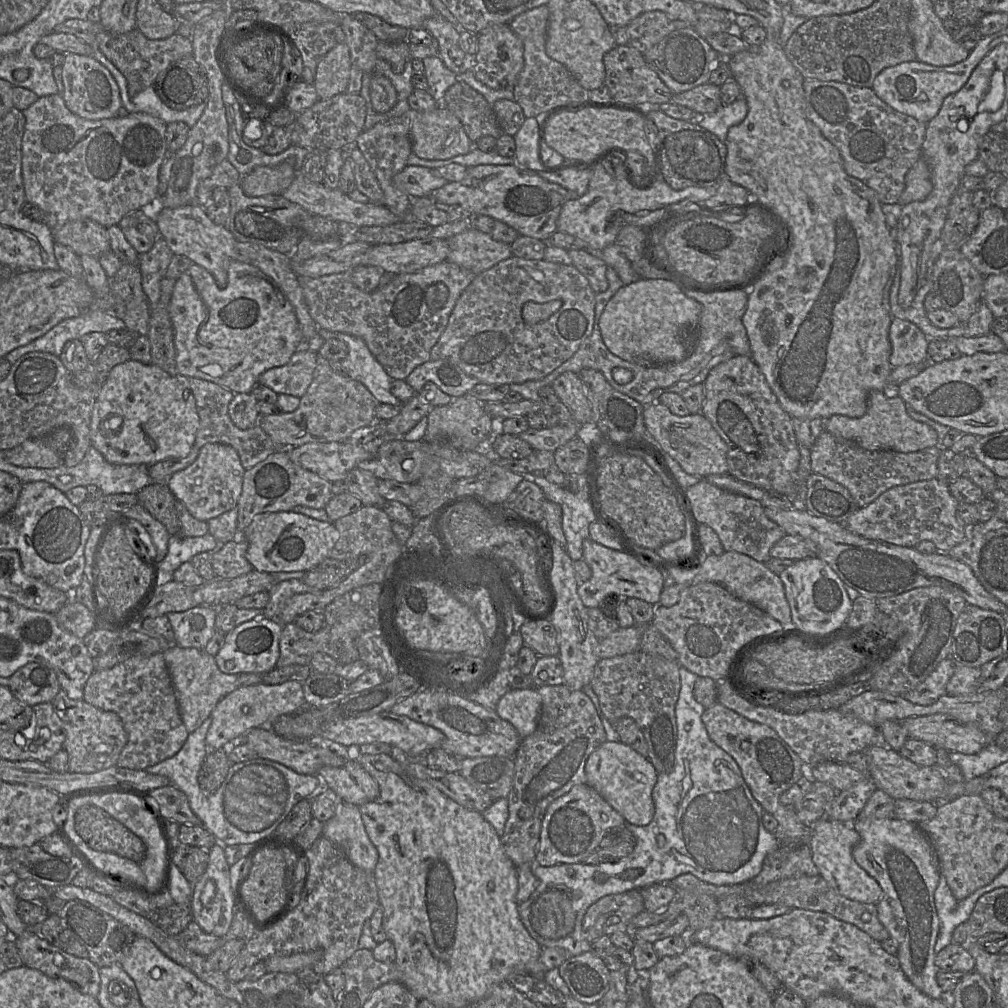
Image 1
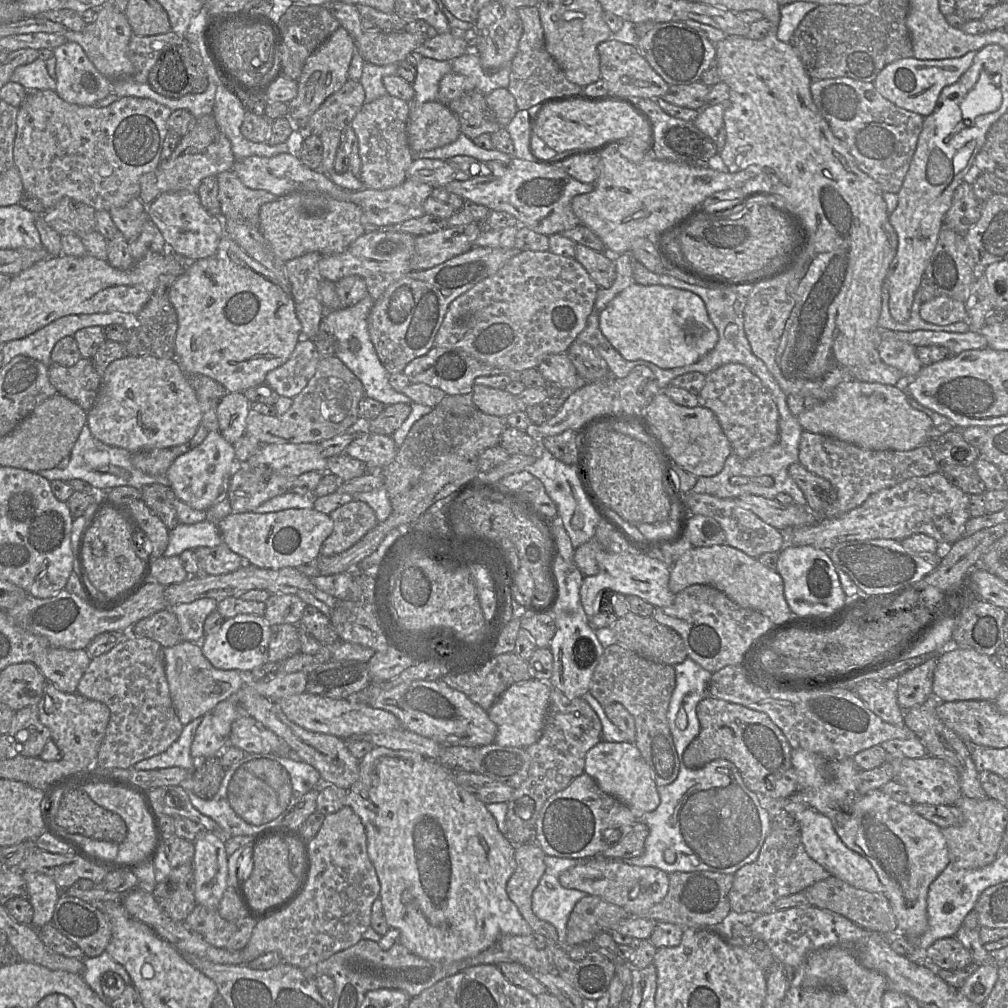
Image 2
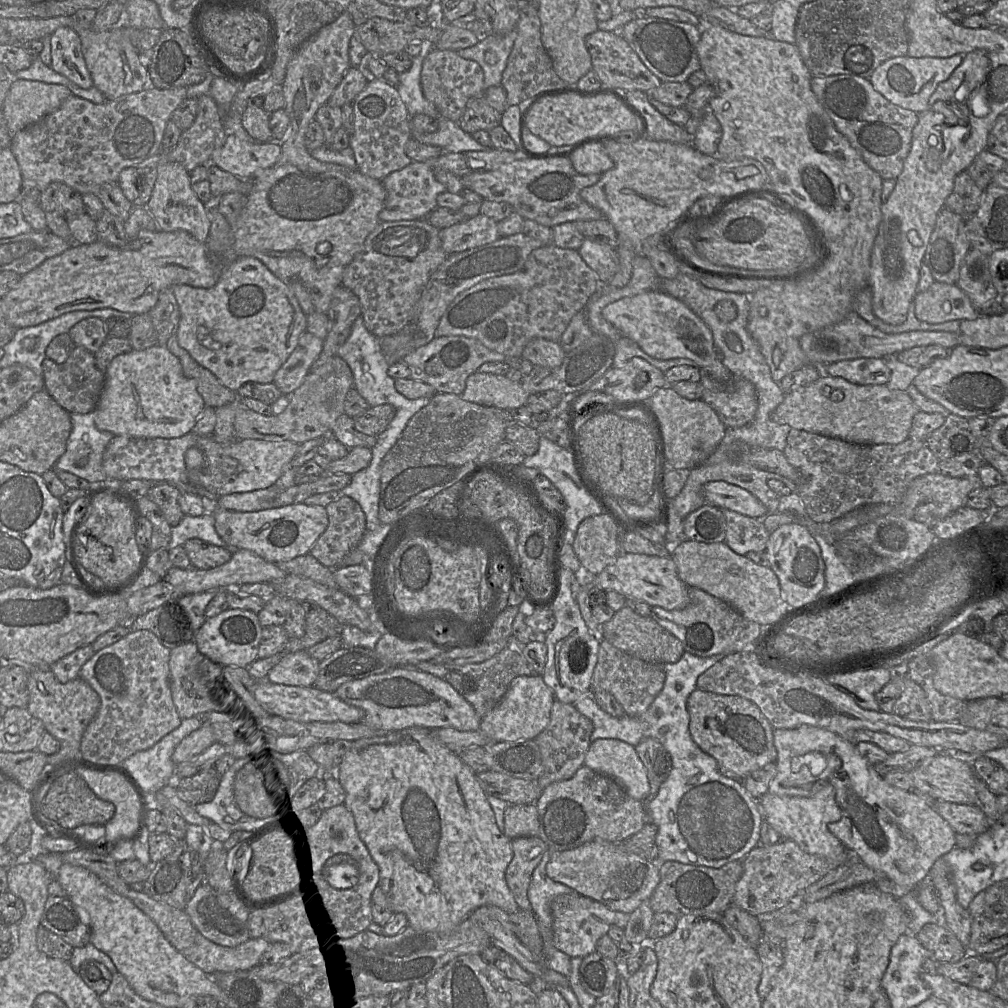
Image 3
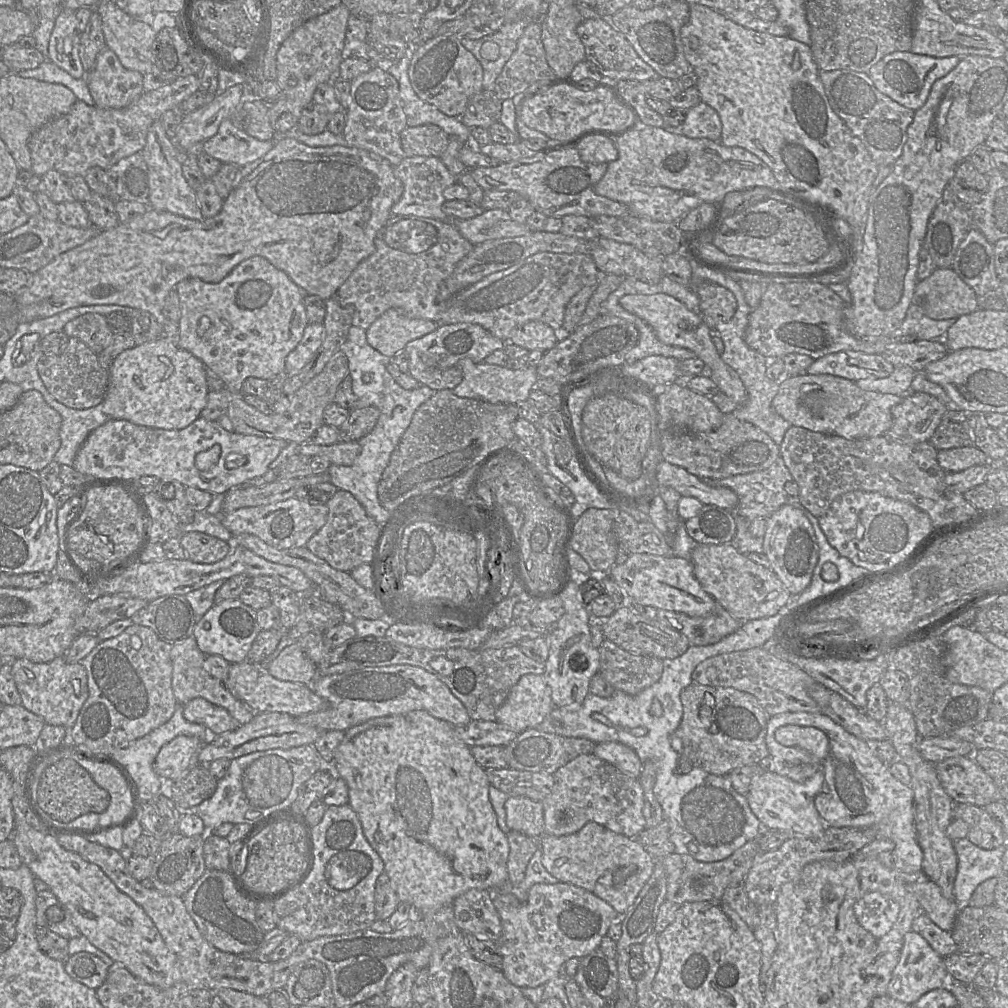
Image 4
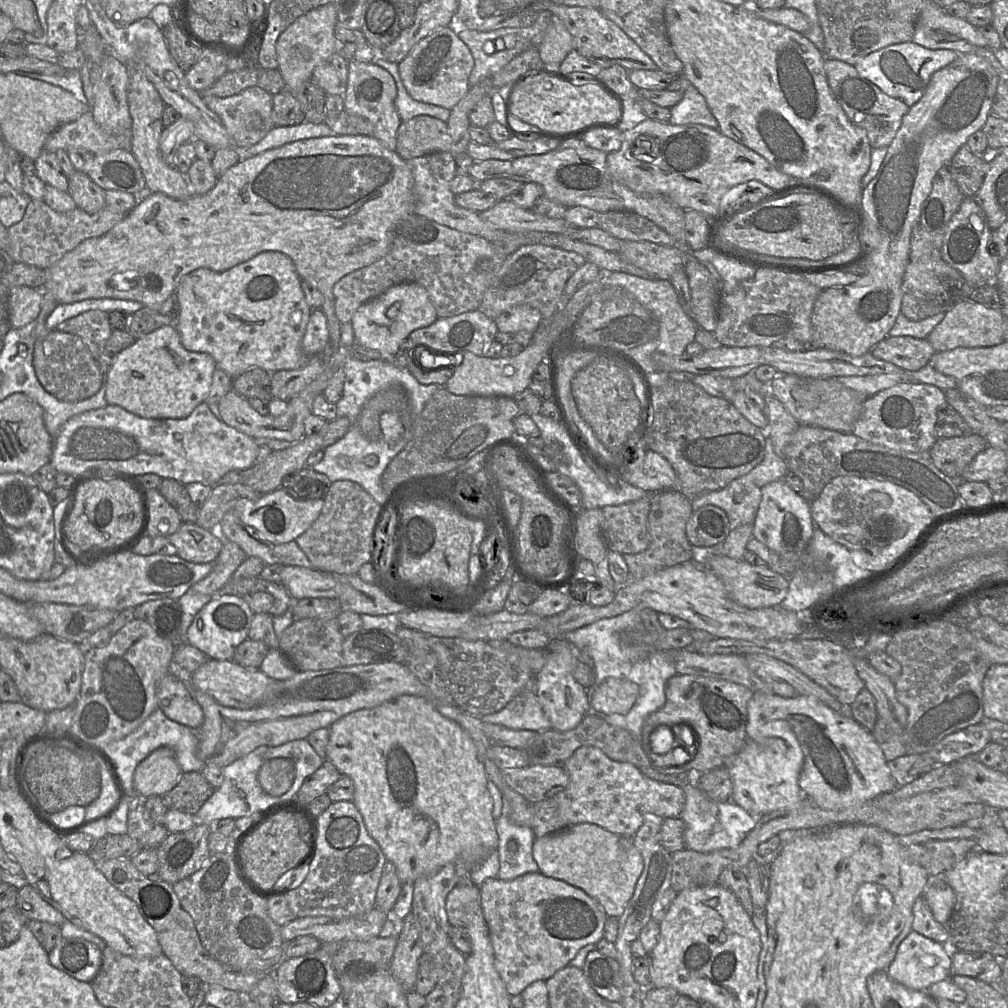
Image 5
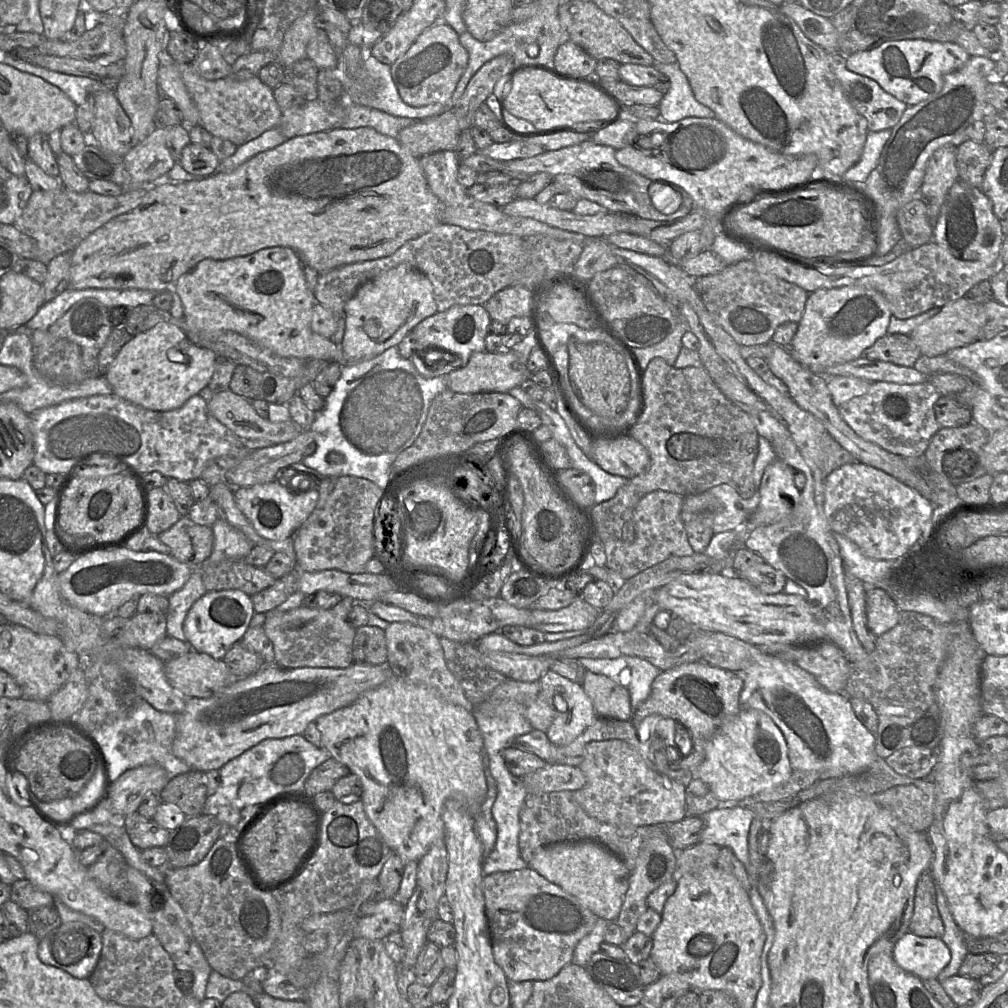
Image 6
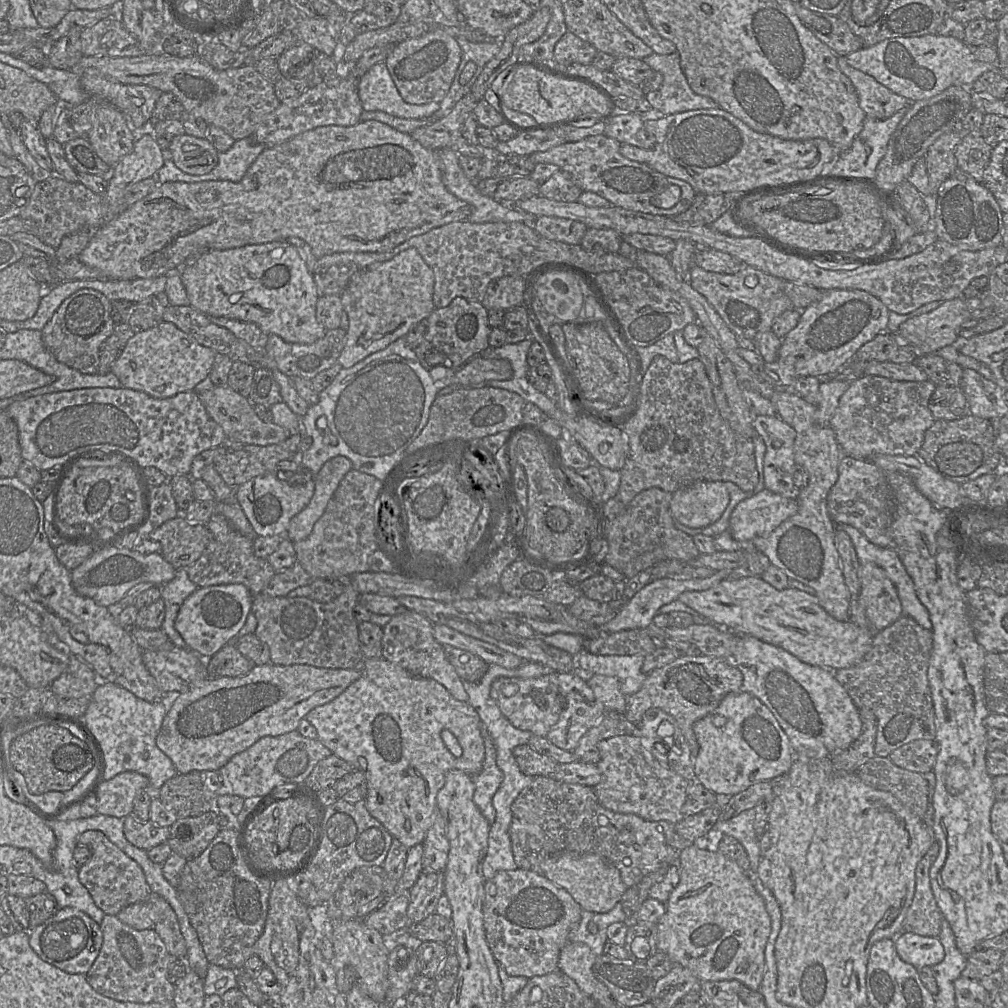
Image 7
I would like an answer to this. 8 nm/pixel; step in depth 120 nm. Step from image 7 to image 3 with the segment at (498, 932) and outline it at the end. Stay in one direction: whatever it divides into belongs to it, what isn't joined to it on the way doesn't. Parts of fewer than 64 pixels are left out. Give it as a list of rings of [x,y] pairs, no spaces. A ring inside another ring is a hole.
[[[576,891],[556,897],[551,903],[551,913],[554,946],[570,957],[581,958],[596,951],[598,940],[611,928],[624,929],[629,919],[629,914],[611,910],[601,902],[580,895]]]

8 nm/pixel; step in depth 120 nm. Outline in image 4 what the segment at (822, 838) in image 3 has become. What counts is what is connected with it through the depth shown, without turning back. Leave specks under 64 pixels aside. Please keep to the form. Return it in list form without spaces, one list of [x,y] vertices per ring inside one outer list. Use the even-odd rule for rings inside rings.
[[[767,767],[752,779],[749,791],[745,796],[764,831],[781,831],[794,837],[819,838],[827,828],[827,824],[820,817],[814,800],[823,787],[824,776],[819,770],[805,782],[795,782]]]

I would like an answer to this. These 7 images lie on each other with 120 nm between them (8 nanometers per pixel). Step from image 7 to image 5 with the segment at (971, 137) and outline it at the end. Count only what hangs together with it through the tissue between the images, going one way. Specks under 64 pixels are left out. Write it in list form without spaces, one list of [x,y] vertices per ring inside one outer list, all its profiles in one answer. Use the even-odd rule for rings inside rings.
[[[962,146],[949,164],[949,171],[965,197],[974,198],[980,190],[989,164],[984,157]]]

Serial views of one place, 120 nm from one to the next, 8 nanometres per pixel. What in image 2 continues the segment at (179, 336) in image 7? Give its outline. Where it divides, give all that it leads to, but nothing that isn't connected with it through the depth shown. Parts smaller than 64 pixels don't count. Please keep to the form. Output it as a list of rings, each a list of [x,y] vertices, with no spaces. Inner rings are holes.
[[[150,354],[128,355],[109,364],[102,377],[97,400],[88,412],[87,425],[92,435],[104,444],[136,453],[185,444],[194,437],[201,422],[202,411],[197,394],[176,358],[157,358]]]

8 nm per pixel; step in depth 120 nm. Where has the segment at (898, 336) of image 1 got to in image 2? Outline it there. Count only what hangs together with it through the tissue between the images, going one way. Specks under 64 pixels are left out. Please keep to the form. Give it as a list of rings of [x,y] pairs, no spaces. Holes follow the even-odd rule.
[[[884,337],[878,352],[881,361],[900,370],[905,378],[914,378],[923,367],[916,346],[894,337]]]

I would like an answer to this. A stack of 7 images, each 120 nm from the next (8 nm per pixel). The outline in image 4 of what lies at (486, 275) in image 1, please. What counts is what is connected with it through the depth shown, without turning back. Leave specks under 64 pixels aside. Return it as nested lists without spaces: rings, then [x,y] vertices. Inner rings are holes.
[[[538,252],[505,270],[489,274],[449,300],[439,303],[440,321],[437,324],[478,324],[503,341],[509,340],[512,330],[534,320],[547,324],[553,330],[559,330],[563,325],[565,309],[571,298],[585,286],[597,287],[601,275],[589,253]]]

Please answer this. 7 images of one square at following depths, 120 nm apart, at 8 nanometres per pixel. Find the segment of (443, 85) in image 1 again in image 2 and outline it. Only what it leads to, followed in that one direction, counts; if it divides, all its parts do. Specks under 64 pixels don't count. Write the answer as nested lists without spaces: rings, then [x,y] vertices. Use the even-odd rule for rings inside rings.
[[[423,57],[416,70],[416,78],[412,83],[415,95],[411,104],[423,104],[437,100],[440,81],[453,71],[453,67],[451,61]]]

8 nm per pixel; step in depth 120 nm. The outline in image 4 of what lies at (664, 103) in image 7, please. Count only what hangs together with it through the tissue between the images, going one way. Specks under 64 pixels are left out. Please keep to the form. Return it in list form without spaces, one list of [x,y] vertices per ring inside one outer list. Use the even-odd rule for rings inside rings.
[[[704,102],[686,111],[683,124],[673,129],[692,139],[708,139],[719,142],[722,136],[722,123],[718,113]]]

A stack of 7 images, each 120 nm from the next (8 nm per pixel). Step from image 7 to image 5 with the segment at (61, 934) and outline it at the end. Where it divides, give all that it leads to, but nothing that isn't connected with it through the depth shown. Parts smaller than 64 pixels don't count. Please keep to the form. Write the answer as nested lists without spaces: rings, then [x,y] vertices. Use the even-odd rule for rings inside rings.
[[[62,938],[48,952],[49,962],[69,976],[91,984],[99,972],[103,954],[91,942],[81,938]]]

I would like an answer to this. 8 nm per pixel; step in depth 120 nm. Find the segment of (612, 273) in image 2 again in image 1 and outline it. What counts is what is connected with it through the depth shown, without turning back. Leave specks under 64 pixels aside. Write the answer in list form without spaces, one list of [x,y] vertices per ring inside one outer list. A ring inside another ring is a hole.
[[[572,249],[568,253],[572,259],[572,265],[587,278],[594,293],[607,290],[606,271],[608,266],[603,259],[583,249]]]

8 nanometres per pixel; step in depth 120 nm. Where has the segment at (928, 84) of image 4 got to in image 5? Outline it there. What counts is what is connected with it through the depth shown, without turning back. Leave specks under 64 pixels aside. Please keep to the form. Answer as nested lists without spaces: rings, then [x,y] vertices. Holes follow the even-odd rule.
[[[912,41],[893,44],[875,51],[855,64],[857,72],[892,98],[902,100],[907,106],[916,104],[925,94],[932,75],[954,62],[960,54],[952,50],[931,50]]]

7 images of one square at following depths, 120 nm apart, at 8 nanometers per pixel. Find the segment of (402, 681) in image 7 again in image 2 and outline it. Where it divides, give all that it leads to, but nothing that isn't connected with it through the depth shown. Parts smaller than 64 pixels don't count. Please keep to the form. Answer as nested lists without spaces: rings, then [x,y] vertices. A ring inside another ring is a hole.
[[[376,746],[359,760],[359,779],[347,790],[347,806],[350,806],[361,819],[367,835],[368,856],[376,870],[379,882],[379,898],[389,927],[400,931],[400,943],[411,953],[427,960],[455,962],[473,957],[489,948],[503,935],[529,935],[532,928],[509,898],[506,886],[516,869],[515,848],[498,827],[496,820],[484,803],[461,788],[454,780],[454,773],[437,760],[407,751],[393,750]]]

